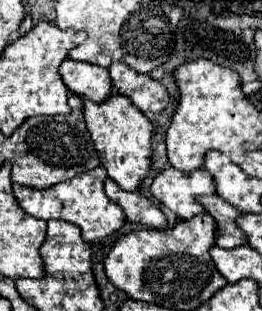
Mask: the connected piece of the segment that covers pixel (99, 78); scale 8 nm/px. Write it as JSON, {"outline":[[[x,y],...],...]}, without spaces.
{"outline":[[[69,58],[61,64],[59,74],[65,86],[75,96],[85,96],[93,102],[105,102],[113,92],[111,76],[101,66],[93,66],[87,62],[73,62]]]}

